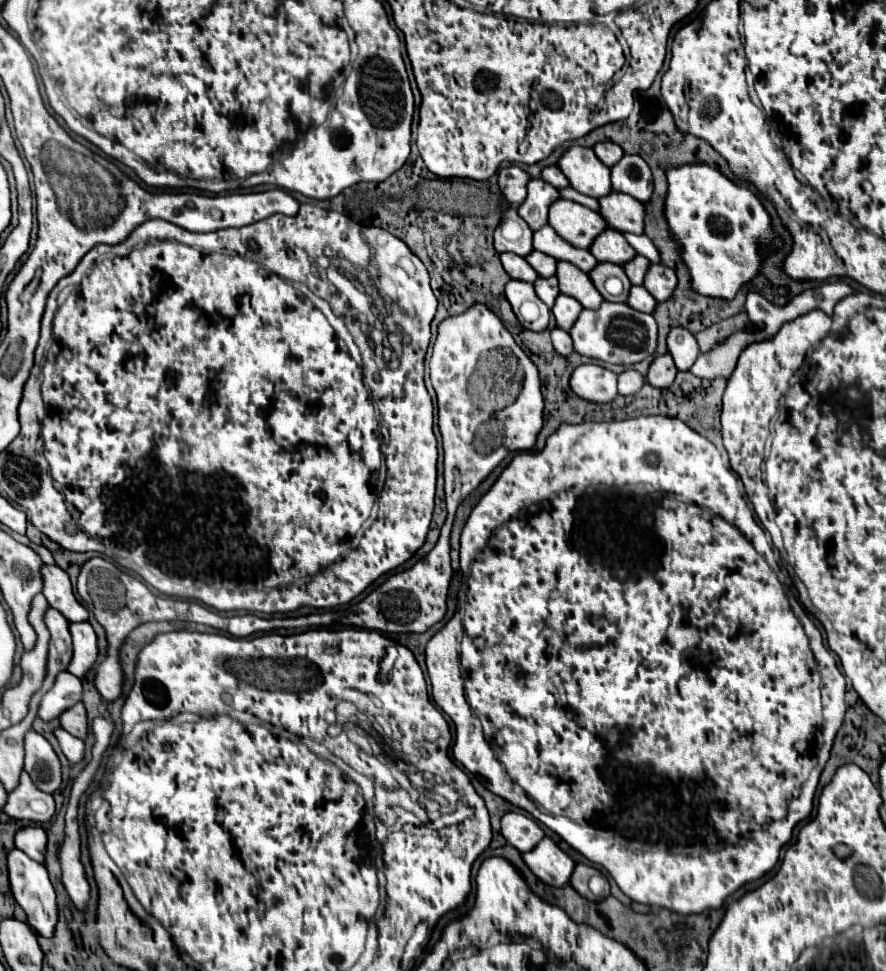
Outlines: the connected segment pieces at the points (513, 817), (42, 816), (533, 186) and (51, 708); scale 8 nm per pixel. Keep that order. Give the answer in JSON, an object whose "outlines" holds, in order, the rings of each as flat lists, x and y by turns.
{"outlines":[[[506,813,502,817,502,835,520,853,532,851,544,839,542,827,522,813]],[[22,773,22,781,14,793,8,793,8,803,4,813,14,819,26,819,34,823,48,823,56,813,56,803,50,793,40,791,28,777]],[[532,179,528,185,528,197,518,207,518,213,530,225,532,231,538,231,548,223,548,209,558,199,558,189,554,189,544,179]],[[62,671,56,677,54,687,44,695,42,705,40,705,40,719,42,721,52,721,58,719,66,709,74,707,76,703,82,703,82,695,84,695,84,687,82,687,82,679,74,677,68,671]]]}

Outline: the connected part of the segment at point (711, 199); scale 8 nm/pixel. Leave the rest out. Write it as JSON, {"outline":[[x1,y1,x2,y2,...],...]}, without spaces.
{"outline":[[710,165,668,169,666,219,674,239,682,247,682,259,690,269,694,291,710,297,732,299,740,285,750,281,758,271,758,245,782,245,770,231,770,215,760,199]]}

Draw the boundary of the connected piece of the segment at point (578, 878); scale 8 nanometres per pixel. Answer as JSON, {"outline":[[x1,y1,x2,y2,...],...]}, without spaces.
{"outline":[[576,865,574,873,572,873,572,879,570,879,572,887,574,887,582,897,586,897,588,901,600,901,600,899,598,899,596,895,592,895,592,891,588,889,588,879,590,879,592,875,596,875,596,873,598,873,598,869,594,869,594,867]]}

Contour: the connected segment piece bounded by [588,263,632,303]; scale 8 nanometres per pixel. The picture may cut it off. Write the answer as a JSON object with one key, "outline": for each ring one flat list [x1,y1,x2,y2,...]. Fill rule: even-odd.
{"outline":[[598,263,596,267,594,267,594,273,588,273,590,275,590,279,594,281,594,285,596,285,596,289,602,293,602,297,606,299,606,301,616,301,616,303,626,303,628,301,628,295,630,295,630,281,628,281,628,277,626,277,626,273,624,273,624,269,622,267,618,267,618,265,614,265,614,263],[608,277,618,277,618,279,622,279,622,283,624,283,624,293,622,295,618,295,618,297,614,297,614,295,610,295,606,289,604,289,604,281,608,279]]}

